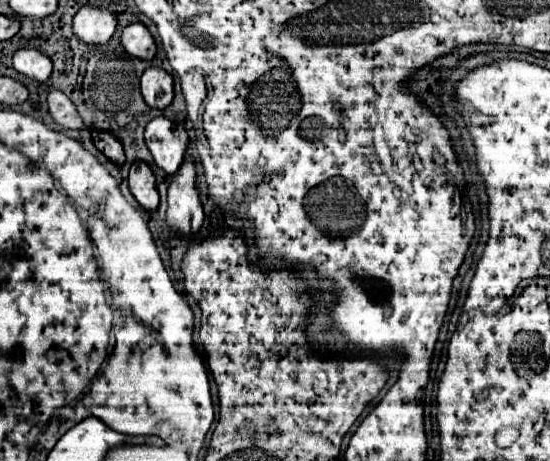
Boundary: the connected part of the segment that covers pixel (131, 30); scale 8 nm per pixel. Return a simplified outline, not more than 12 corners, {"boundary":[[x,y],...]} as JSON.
{"boundary":[[139,22],[123,28],[121,46],[129,56],[151,62],[157,52]]}

